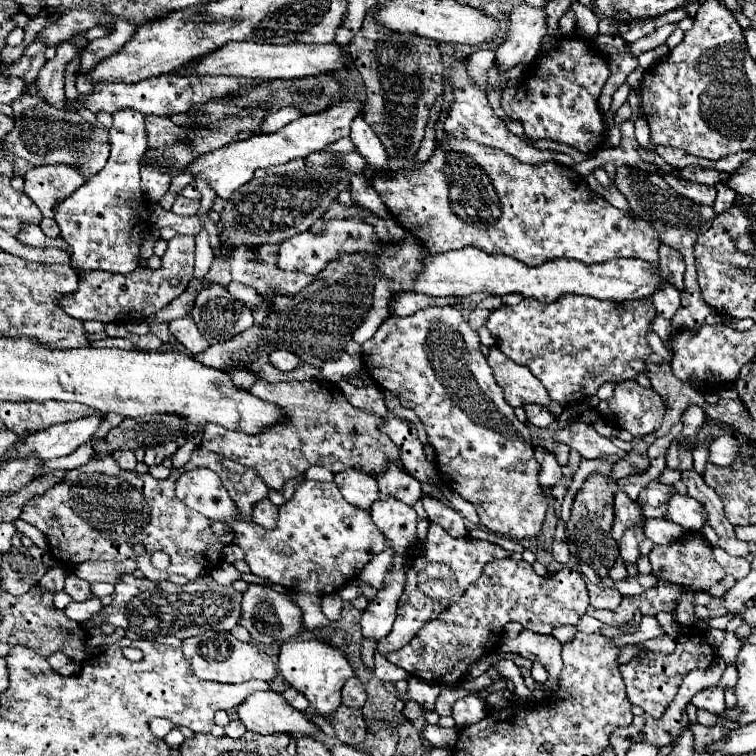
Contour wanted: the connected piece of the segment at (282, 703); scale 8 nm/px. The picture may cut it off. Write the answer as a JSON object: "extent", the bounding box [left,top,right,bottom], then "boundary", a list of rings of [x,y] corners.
{"extent":[237,690,321,736],"boundary":[[[275,690],[251,694],[237,708],[237,716],[247,726],[247,730],[259,734],[285,732],[295,736],[315,736],[321,732],[317,724],[307,720],[303,712],[287,704],[283,692]]]}

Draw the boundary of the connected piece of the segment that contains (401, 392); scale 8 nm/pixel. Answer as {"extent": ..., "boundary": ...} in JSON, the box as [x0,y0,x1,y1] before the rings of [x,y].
{"extent":[363,306,547,540],"boundary":[[[455,306],[423,308],[413,316],[387,318],[373,338],[363,344],[365,372],[381,386],[395,392],[405,408],[411,408],[427,430],[429,444],[437,452],[437,470],[443,486],[475,504],[481,526],[513,540],[533,538],[545,520],[547,500],[539,490],[539,462],[533,456],[529,426],[517,420],[503,396],[503,388],[493,378],[491,366],[479,350],[477,332],[465,322]]]}

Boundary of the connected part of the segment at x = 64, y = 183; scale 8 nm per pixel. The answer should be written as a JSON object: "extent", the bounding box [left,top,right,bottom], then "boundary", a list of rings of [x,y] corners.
{"extent":[25,164,85,218],"boundary":[[[69,164],[35,166],[25,176],[25,194],[39,206],[43,216],[53,218],[59,202],[85,184],[83,170]]]}

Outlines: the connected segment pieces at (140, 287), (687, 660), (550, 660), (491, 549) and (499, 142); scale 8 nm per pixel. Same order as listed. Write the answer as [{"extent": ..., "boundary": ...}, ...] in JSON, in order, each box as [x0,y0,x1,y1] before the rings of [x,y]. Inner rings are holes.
[{"extent":[59,236,195,322],"boundary":[[[181,236],[169,240],[167,252],[163,254],[161,270],[133,270],[131,274],[111,274],[111,272],[91,272],[79,276],[79,288],[59,298],[59,306],[73,318],[79,320],[99,320],[99,322],[121,322],[129,318],[147,318],[157,310],[165,308],[171,300],[175,300],[181,292],[185,292],[195,262],[195,238]]]},{"extent":[623,634,715,718],"boundary":[[[693,634],[685,638],[677,638],[677,648],[673,654],[657,654],[657,652],[647,652],[643,658],[635,658],[629,664],[623,664],[623,680],[627,686],[627,696],[631,698],[631,704],[641,706],[647,714],[653,718],[661,718],[671,700],[677,696],[679,684],[683,676],[695,668],[703,670],[711,664],[715,658],[713,648],[705,642],[703,634]]]},{"extent":[499,630,563,700],"boundary":[[[523,630],[517,638],[503,640],[499,646],[499,652],[519,652],[523,658],[541,662],[545,666],[545,670],[549,672],[549,678],[545,684],[537,684],[537,688],[531,690],[535,700],[537,698],[543,700],[557,684],[563,662],[561,662],[561,642],[555,636],[537,634],[533,630]]]},{"extent":[407,524,511,582],"boundary":[[[431,524],[431,526],[429,526],[429,532],[427,532],[427,538],[425,538],[425,542],[423,542],[423,558],[415,560],[415,566],[407,568],[407,580],[411,582],[411,580],[413,580],[413,572],[421,570],[427,562],[443,562],[443,564],[447,564],[447,566],[453,570],[457,582],[465,582],[465,572],[467,572],[469,576],[475,576],[475,574],[477,574],[477,568],[475,568],[475,566],[479,566],[479,564],[485,566],[485,564],[491,562],[491,560],[501,560],[501,558],[507,558],[507,556],[511,556],[511,552],[503,550],[503,548],[497,546],[497,544],[491,544],[491,542],[485,542],[485,540],[475,540],[475,538],[453,538],[453,536],[451,536],[449,532],[445,532],[441,526]]]},{"extent":[443,58,553,164],"boundary":[[[459,58],[451,60],[451,86],[453,86],[451,110],[449,110],[449,114],[445,118],[445,124],[443,124],[443,128],[449,134],[453,134],[457,138],[469,138],[469,140],[475,140],[475,142],[485,144],[485,146],[501,148],[507,154],[511,154],[511,156],[515,156],[515,158],[519,158],[521,162],[527,162],[527,164],[539,164],[539,162],[553,160],[553,154],[549,150],[537,150],[535,146],[527,144],[523,138],[519,138],[519,136],[515,136],[513,132],[507,130],[503,120],[499,116],[495,116],[495,112],[493,112],[493,108],[487,100],[487,94],[469,76],[465,60],[459,60]]]}]

